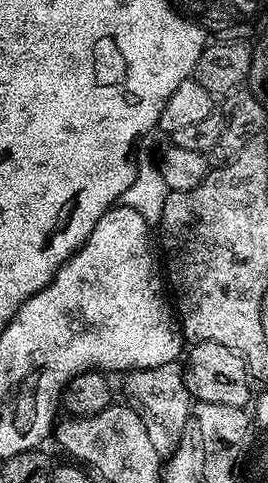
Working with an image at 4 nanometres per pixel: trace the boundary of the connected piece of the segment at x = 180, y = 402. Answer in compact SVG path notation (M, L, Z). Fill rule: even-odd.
M171 362L170 364L162 364L158 368L133 370L125 378L128 379L124 382L124 390L132 397L130 405L138 412L142 424L146 424L146 433L150 435L150 441L154 444L155 450L162 456L171 456L182 440L182 432L188 423L194 401L192 393L186 388L183 369L176 362Z

